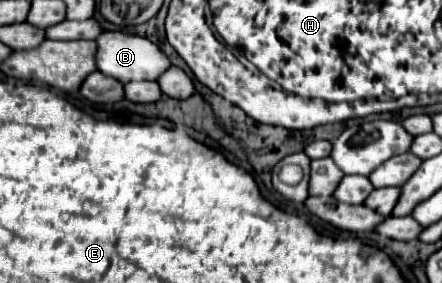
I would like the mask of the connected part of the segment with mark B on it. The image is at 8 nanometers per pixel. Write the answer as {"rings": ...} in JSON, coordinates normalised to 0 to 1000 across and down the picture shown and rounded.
{"rings":[[[231,113],[217,134],[217,240],[231,247],[231,261],[253,269],[271,290],[353,283],[367,254],[376,254],[385,240],[385,212],[335,134],[281,120],[281,113]]]}

